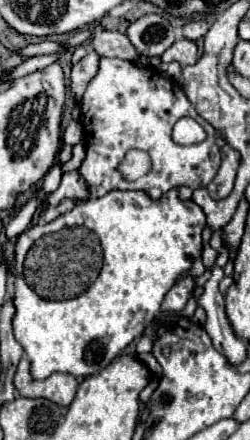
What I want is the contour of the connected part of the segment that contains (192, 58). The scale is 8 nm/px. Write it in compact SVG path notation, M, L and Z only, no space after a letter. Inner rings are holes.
M178 39L178 41L176 41L176 43L162 55L162 61L164 61L164 63L176 61L176 63L180 63L182 67L196 63L196 61L198 61L196 43L188 41L188 39Z

